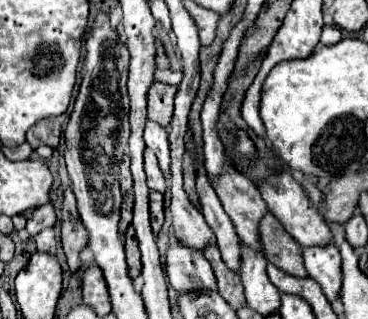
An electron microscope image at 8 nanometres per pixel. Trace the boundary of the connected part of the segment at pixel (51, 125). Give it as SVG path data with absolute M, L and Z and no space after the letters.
M46 117L46 119L38 121L34 127L30 127L30 131L26 133L26 143L30 143L32 149L36 149L40 145L58 147L60 135L62 135L60 119L58 117Z

